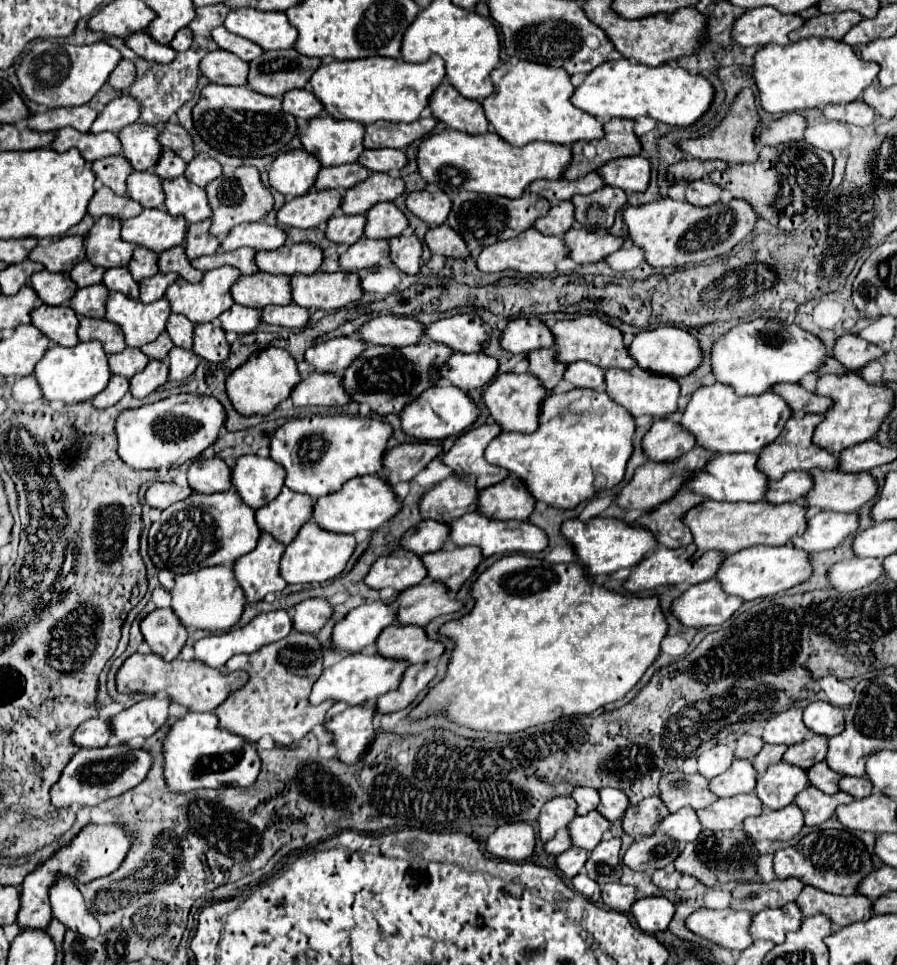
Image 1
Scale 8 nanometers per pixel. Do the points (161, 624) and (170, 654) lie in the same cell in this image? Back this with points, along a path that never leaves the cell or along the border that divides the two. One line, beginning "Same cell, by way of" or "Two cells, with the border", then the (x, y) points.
Same cell, by way of (167, 639)

